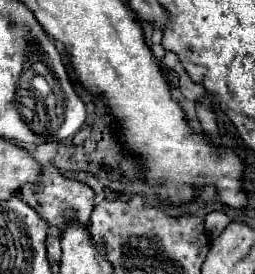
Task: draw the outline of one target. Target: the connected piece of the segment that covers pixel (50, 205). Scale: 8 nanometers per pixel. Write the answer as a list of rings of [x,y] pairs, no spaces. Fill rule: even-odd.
[[[44,164],[42,166],[42,172],[38,176],[38,180],[34,184],[26,184],[22,188],[22,198],[34,206],[38,210],[38,214],[42,214],[42,218],[50,224],[50,226],[58,226],[62,230],[64,226],[64,220],[72,216],[72,212],[76,212],[76,218],[78,220],[84,220],[84,224],[88,224],[90,220],[90,212],[92,212],[92,206],[94,206],[94,190],[84,184],[84,182],[78,182],[78,180],[72,180],[72,178],[66,178],[62,176],[52,164]]]

